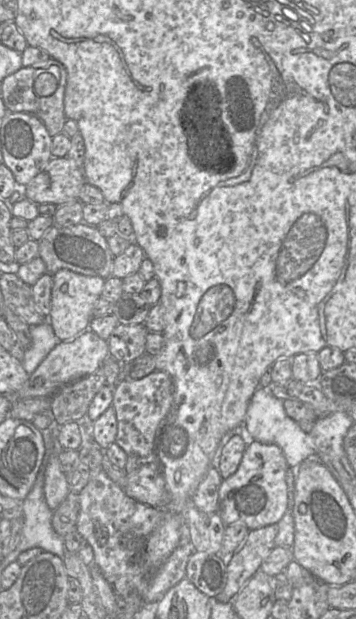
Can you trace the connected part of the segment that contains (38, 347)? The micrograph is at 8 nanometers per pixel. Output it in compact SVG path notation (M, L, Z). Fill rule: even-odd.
M48 319L41 324L30 325L29 330L32 342L30 347L24 351L22 364L24 369L30 375L49 352L62 341L54 333Z

